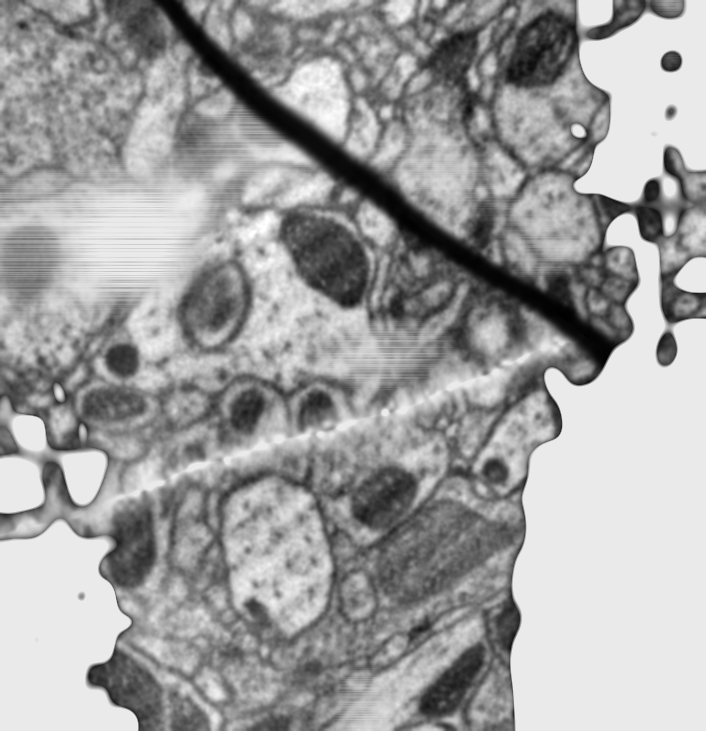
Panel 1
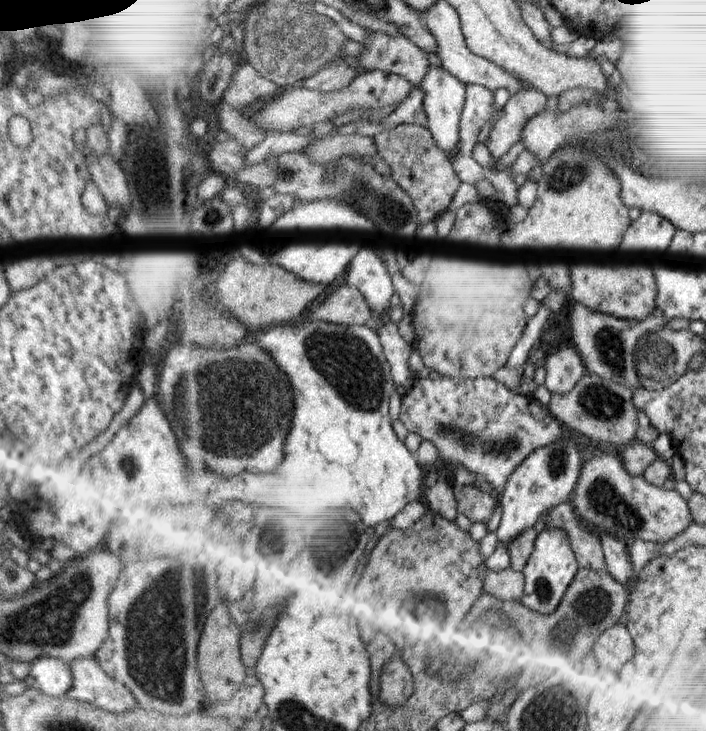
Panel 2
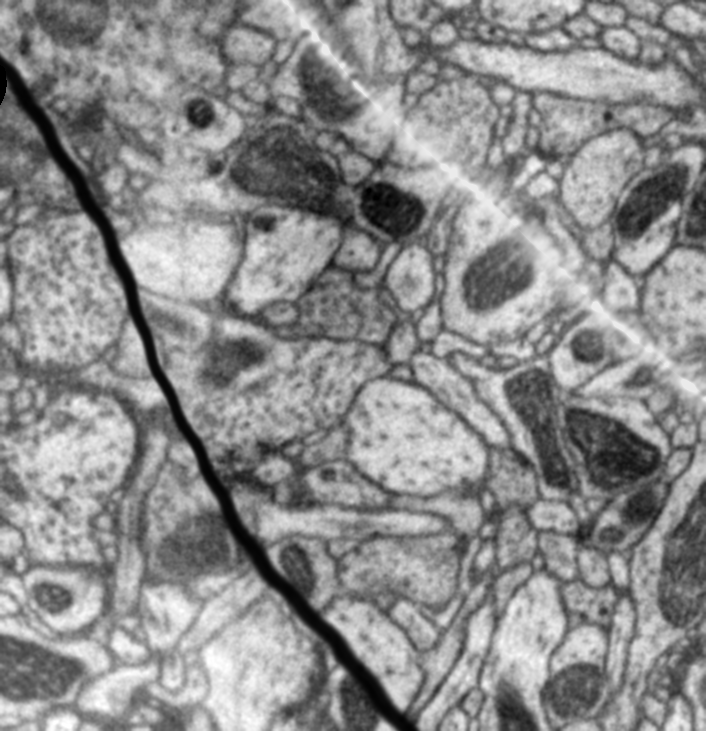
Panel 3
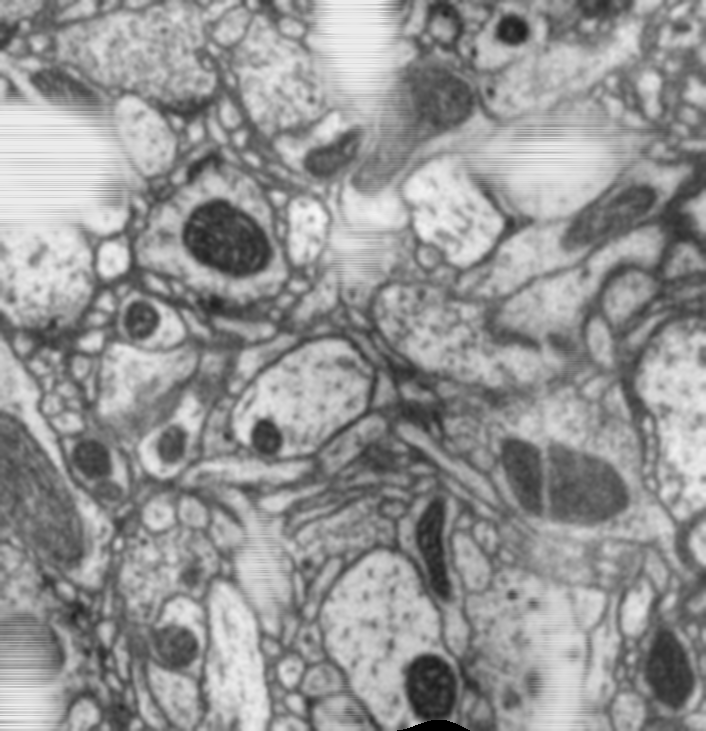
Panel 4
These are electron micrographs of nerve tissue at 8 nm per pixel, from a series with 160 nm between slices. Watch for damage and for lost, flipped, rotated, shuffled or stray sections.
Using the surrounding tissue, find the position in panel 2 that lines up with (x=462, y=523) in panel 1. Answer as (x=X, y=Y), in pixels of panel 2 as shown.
(x=505, y=624)

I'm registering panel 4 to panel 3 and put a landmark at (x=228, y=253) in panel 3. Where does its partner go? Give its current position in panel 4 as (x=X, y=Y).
(x=495, y=184)

